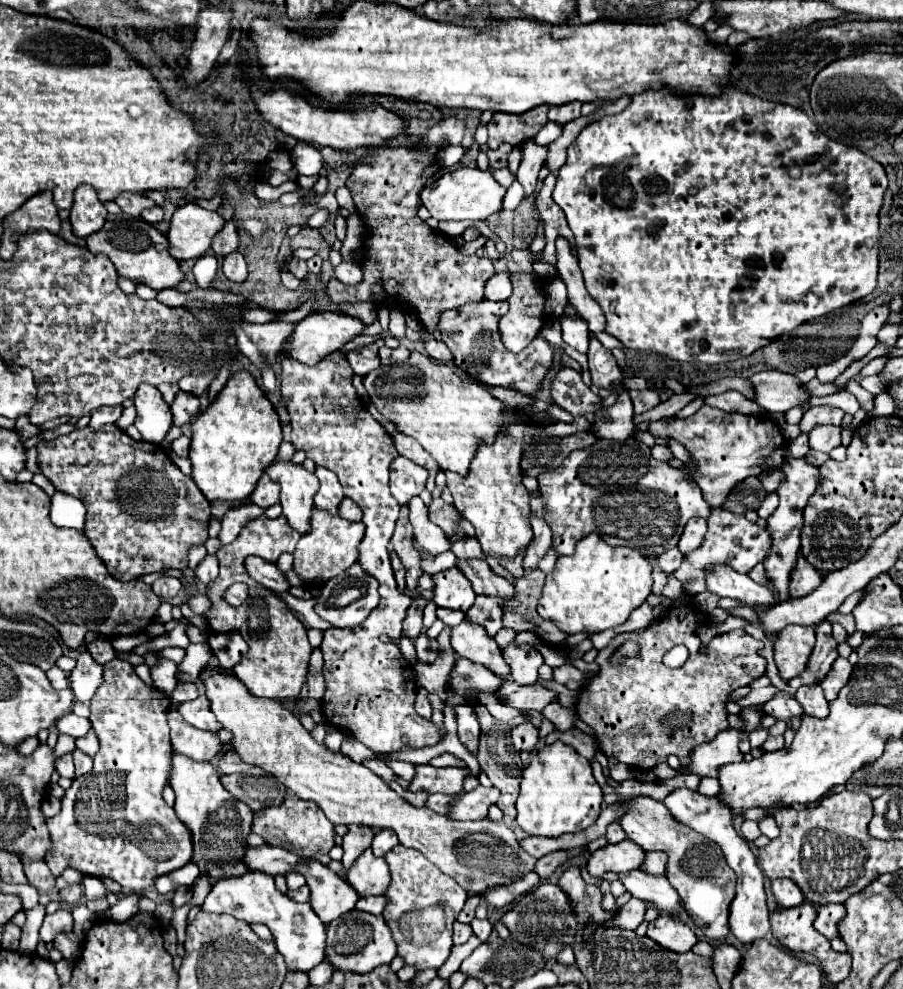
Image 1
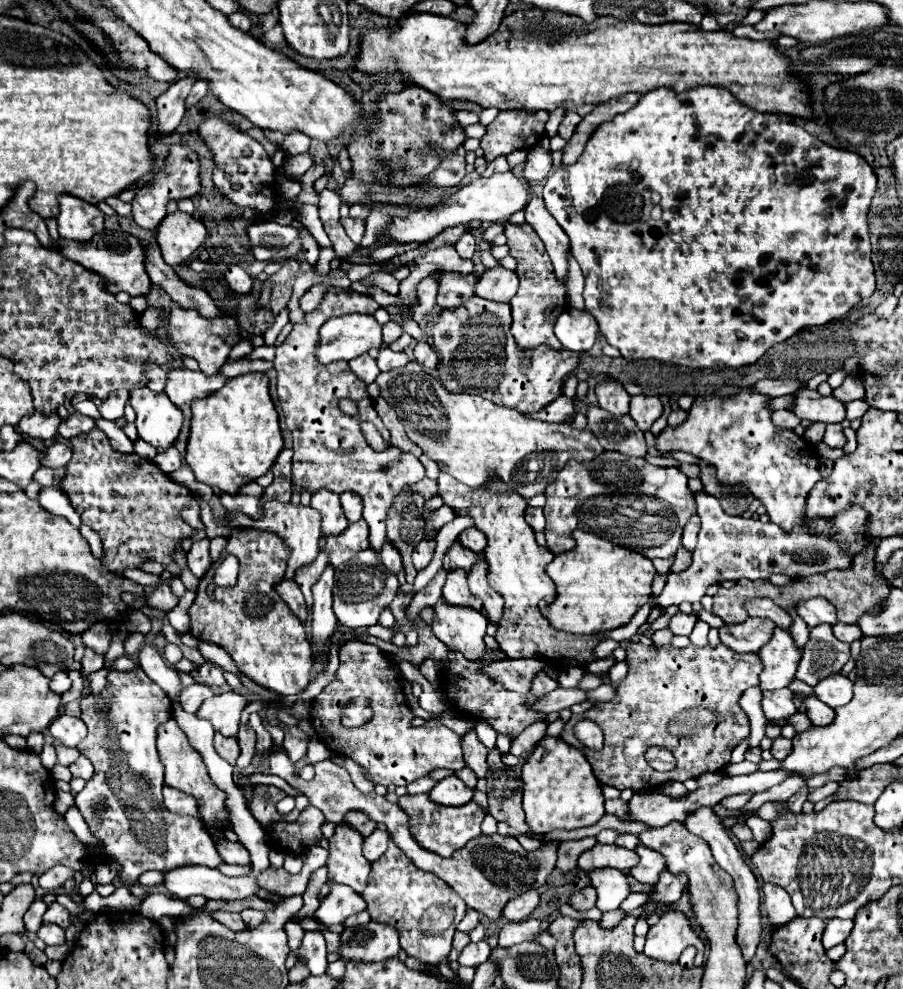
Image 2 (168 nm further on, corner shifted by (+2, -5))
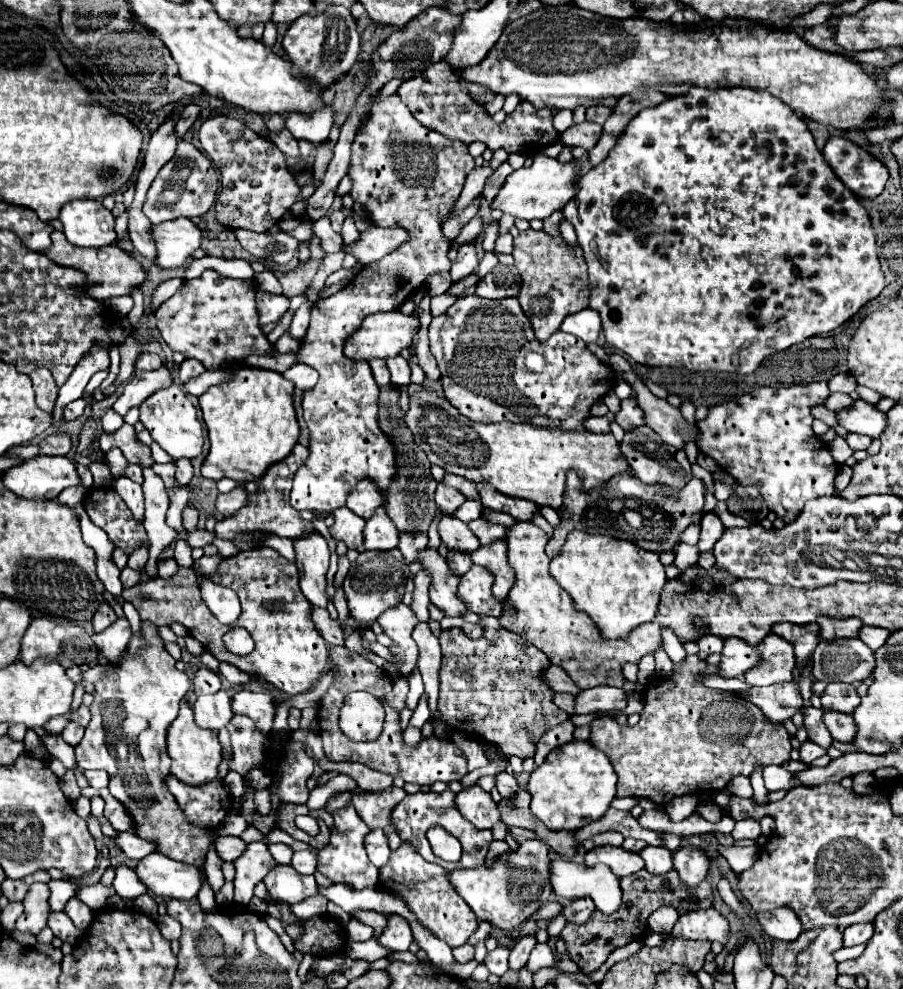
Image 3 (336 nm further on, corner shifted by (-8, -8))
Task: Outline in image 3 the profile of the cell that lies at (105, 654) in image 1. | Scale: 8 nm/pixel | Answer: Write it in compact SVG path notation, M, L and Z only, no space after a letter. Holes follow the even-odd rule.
M102 606L102 610L98 610L98 614L94 614L94 632L102 632L102 630L106 630L108 626L112 626L114 624L114 620L116 620L118 616L114 614L114 610L110 608L110 606Z

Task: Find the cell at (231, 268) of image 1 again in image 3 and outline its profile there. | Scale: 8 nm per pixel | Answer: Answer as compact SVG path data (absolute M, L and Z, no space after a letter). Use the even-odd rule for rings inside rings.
M256 290L256 302L258 302L258 316L260 316L260 326L276 322L290 306L286 296L280 294L270 294L264 290Z

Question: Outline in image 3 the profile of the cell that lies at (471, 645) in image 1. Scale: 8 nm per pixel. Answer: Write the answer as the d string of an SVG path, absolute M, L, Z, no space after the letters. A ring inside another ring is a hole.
M424 548L418 556L422 566L430 572L432 584L430 584L430 602L438 606L446 616L458 618L468 612L466 604L456 596L458 576L454 576L446 564L446 560L430 548Z

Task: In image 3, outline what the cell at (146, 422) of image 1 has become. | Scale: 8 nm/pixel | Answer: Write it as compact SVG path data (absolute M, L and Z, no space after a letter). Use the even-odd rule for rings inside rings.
M172 382L172 386L168 388L154 392L140 404L140 422L150 432L152 440L158 442L172 456L172 460L178 460L182 456L194 458L202 452L204 438L202 438L202 426L196 418L196 408L190 402L188 394L176 382Z

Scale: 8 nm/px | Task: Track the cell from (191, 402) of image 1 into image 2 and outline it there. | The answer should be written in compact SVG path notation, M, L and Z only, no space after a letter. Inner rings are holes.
M180 367L180 369L168 371L168 385L164 391L172 403L176 403L178 407L184 407L194 399L202 399L210 395L212 391L220 389L224 383L226 383L224 375L208 377L200 371L190 371Z

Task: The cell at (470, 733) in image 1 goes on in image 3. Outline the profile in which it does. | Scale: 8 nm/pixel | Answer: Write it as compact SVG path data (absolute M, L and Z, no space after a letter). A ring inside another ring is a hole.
M506 770L498 772L494 778L496 778L496 788L498 788L498 792L500 792L502 796L512 796L514 792L518 792L518 790L520 790L518 782L514 780L514 776L512 776L512 774L508 774Z

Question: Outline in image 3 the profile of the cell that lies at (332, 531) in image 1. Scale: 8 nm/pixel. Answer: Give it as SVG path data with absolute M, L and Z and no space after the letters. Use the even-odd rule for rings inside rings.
M382 510L374 512L374 518L366 522L364 528L364 550L392 550L398 544L398 530L390 522L388 514Z

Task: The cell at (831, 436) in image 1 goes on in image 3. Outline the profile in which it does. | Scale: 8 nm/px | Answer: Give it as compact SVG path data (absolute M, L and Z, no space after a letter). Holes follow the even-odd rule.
M850 432L850 434L846 436L846 442L848 442L848 446L850 446L852 450L866 450L866 448L870 446L872 438L870 438L870 436L862 436L862 434Z

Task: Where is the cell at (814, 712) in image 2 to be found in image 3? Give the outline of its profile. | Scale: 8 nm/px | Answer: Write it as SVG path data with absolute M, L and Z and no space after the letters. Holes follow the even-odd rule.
M824 710L824 724L834 740L850 742L854 738L854 722L850 714L838 714L836 710Z

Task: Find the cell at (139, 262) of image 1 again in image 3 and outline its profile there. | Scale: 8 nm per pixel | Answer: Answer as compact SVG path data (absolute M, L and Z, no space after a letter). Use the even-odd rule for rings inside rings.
M52 232L52 246L50 250L46 250L48 258L60 266L70 266L76 270L82 270L88 276L88 294L92 298L98 298L102 302L116 298L116 296L128 296L134 288L142 286L142 282L146 280L146 272L142 268L142 264L130 256L128 252L124 252L122 248L110 244L104 246L102 250L82 250L78 246L72 246L70 242L66 242L66 236L62 232Z

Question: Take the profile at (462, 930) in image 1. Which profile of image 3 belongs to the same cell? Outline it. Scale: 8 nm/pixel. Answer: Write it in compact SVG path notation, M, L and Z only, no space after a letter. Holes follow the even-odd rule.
M466 942L464 946L460 946L460 948L454 948L452 952L454 952L456 962L460 962L460 964L470 962L470 960L474 958L474 946L472 946L472 944L468 944L468 942Z

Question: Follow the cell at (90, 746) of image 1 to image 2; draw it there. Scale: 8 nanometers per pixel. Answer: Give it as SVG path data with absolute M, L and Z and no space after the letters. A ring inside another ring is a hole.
M52 743L54 745L54 749L56 749L56 755L58 755L58 763L60 765L70 765L70 763L74 763L78 757L80 757L80 753L78 753L78 749L70 749L70 747L64 747L62 743Z

